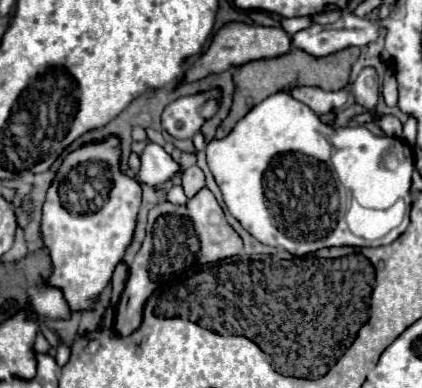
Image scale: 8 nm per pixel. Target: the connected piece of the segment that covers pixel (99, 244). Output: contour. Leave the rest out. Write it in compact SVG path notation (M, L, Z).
M116 136L74 150L62 162L42 208L44 246L50 250L54 264L48 284L64 292L72 310L92 308L112 278L116 264L124 258L136 228L142 188L120 172L118 162L120 140Z

